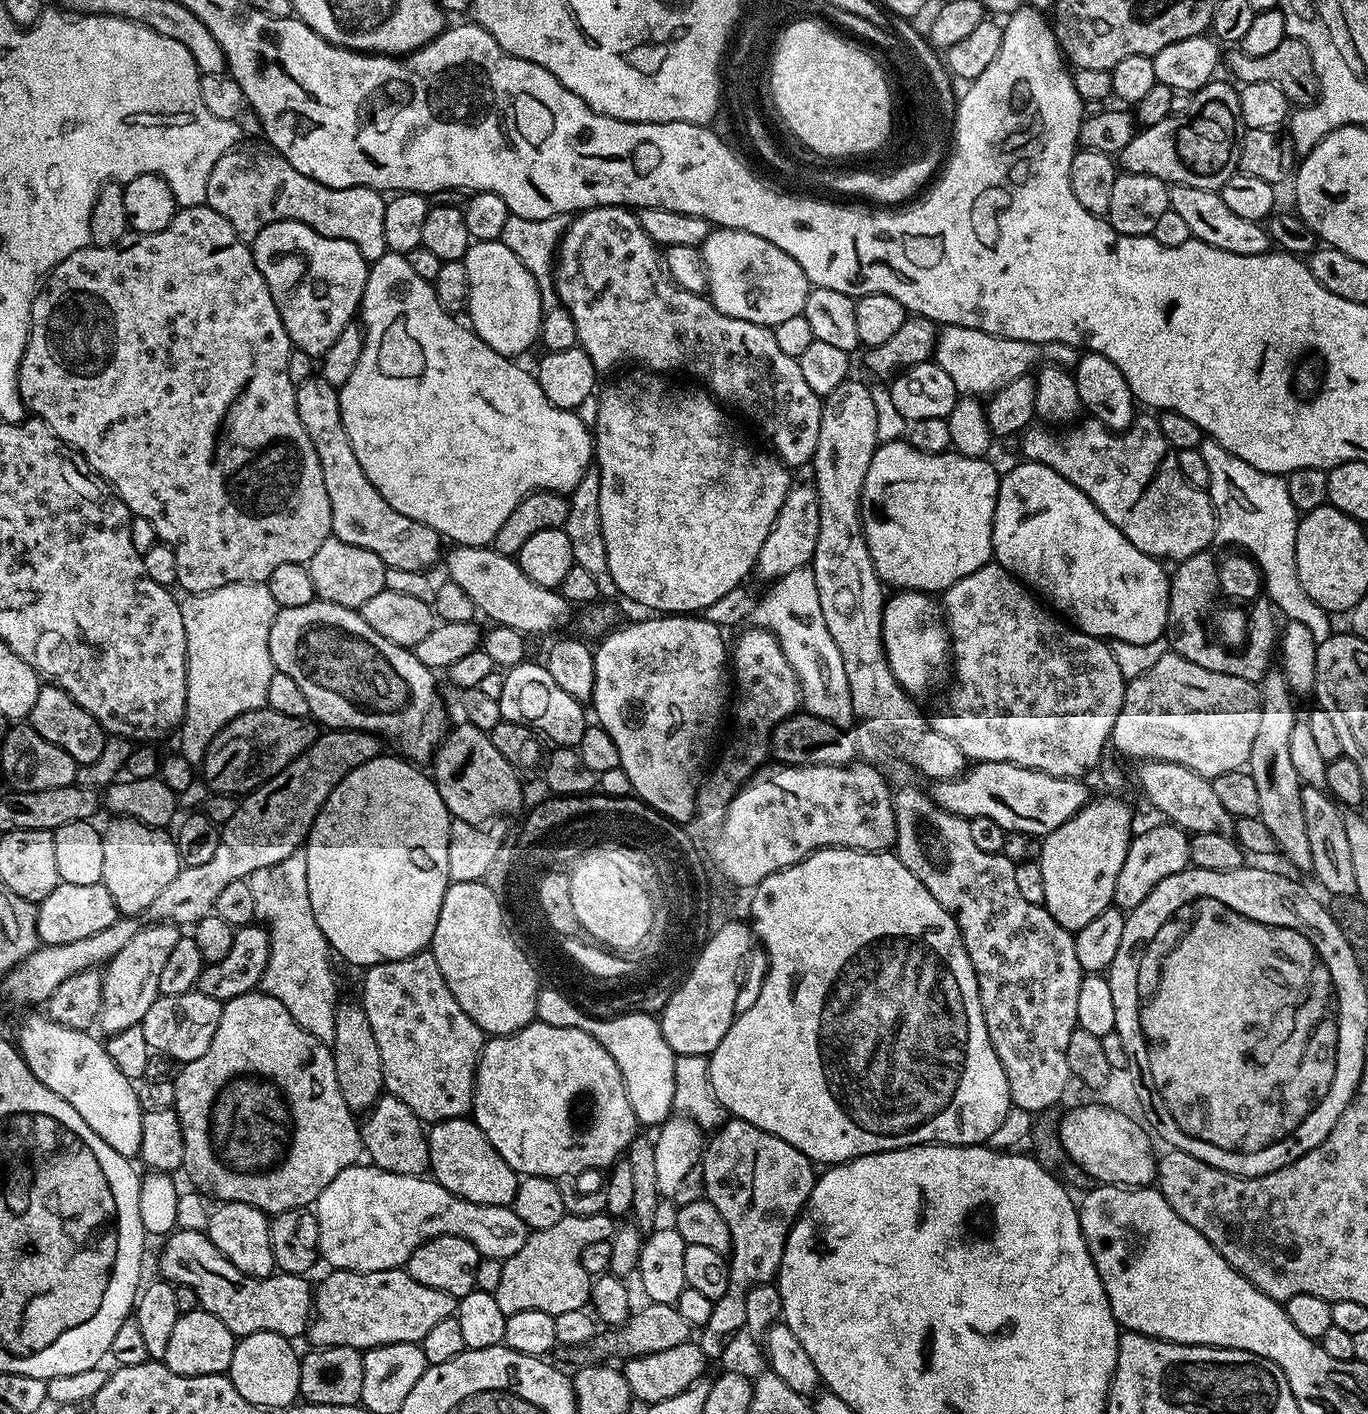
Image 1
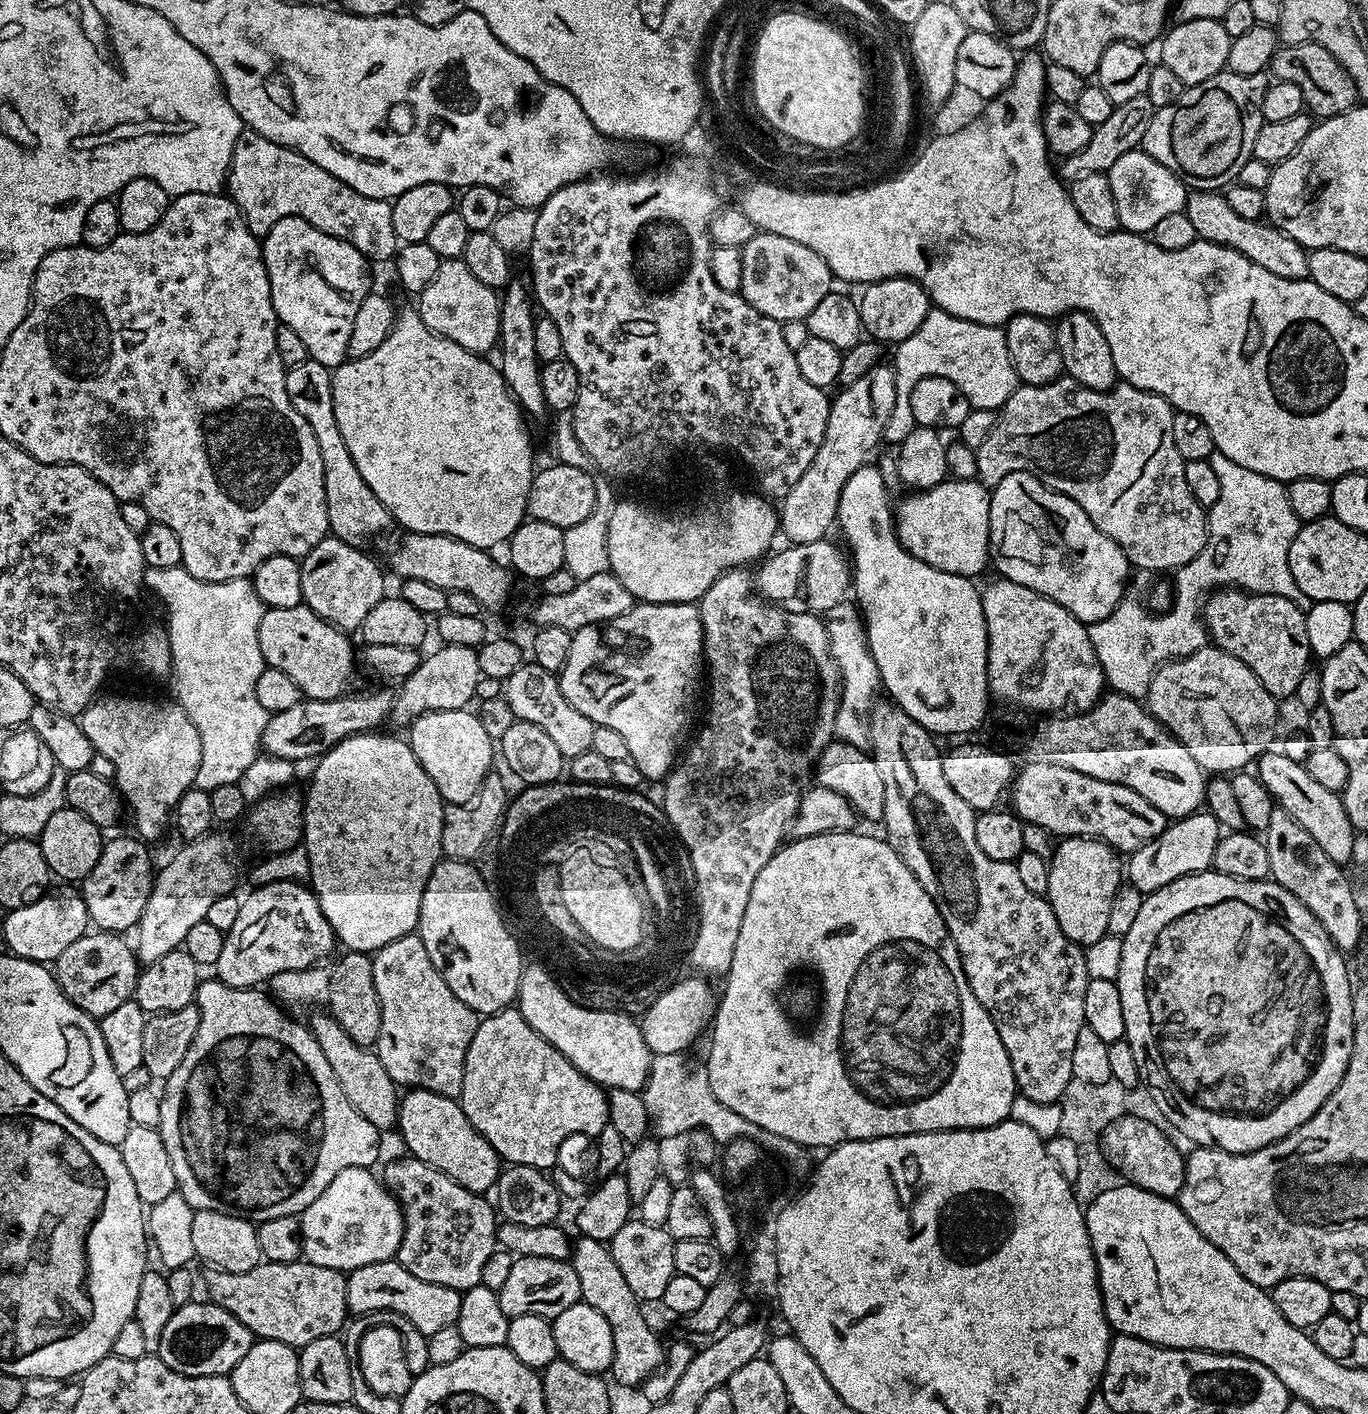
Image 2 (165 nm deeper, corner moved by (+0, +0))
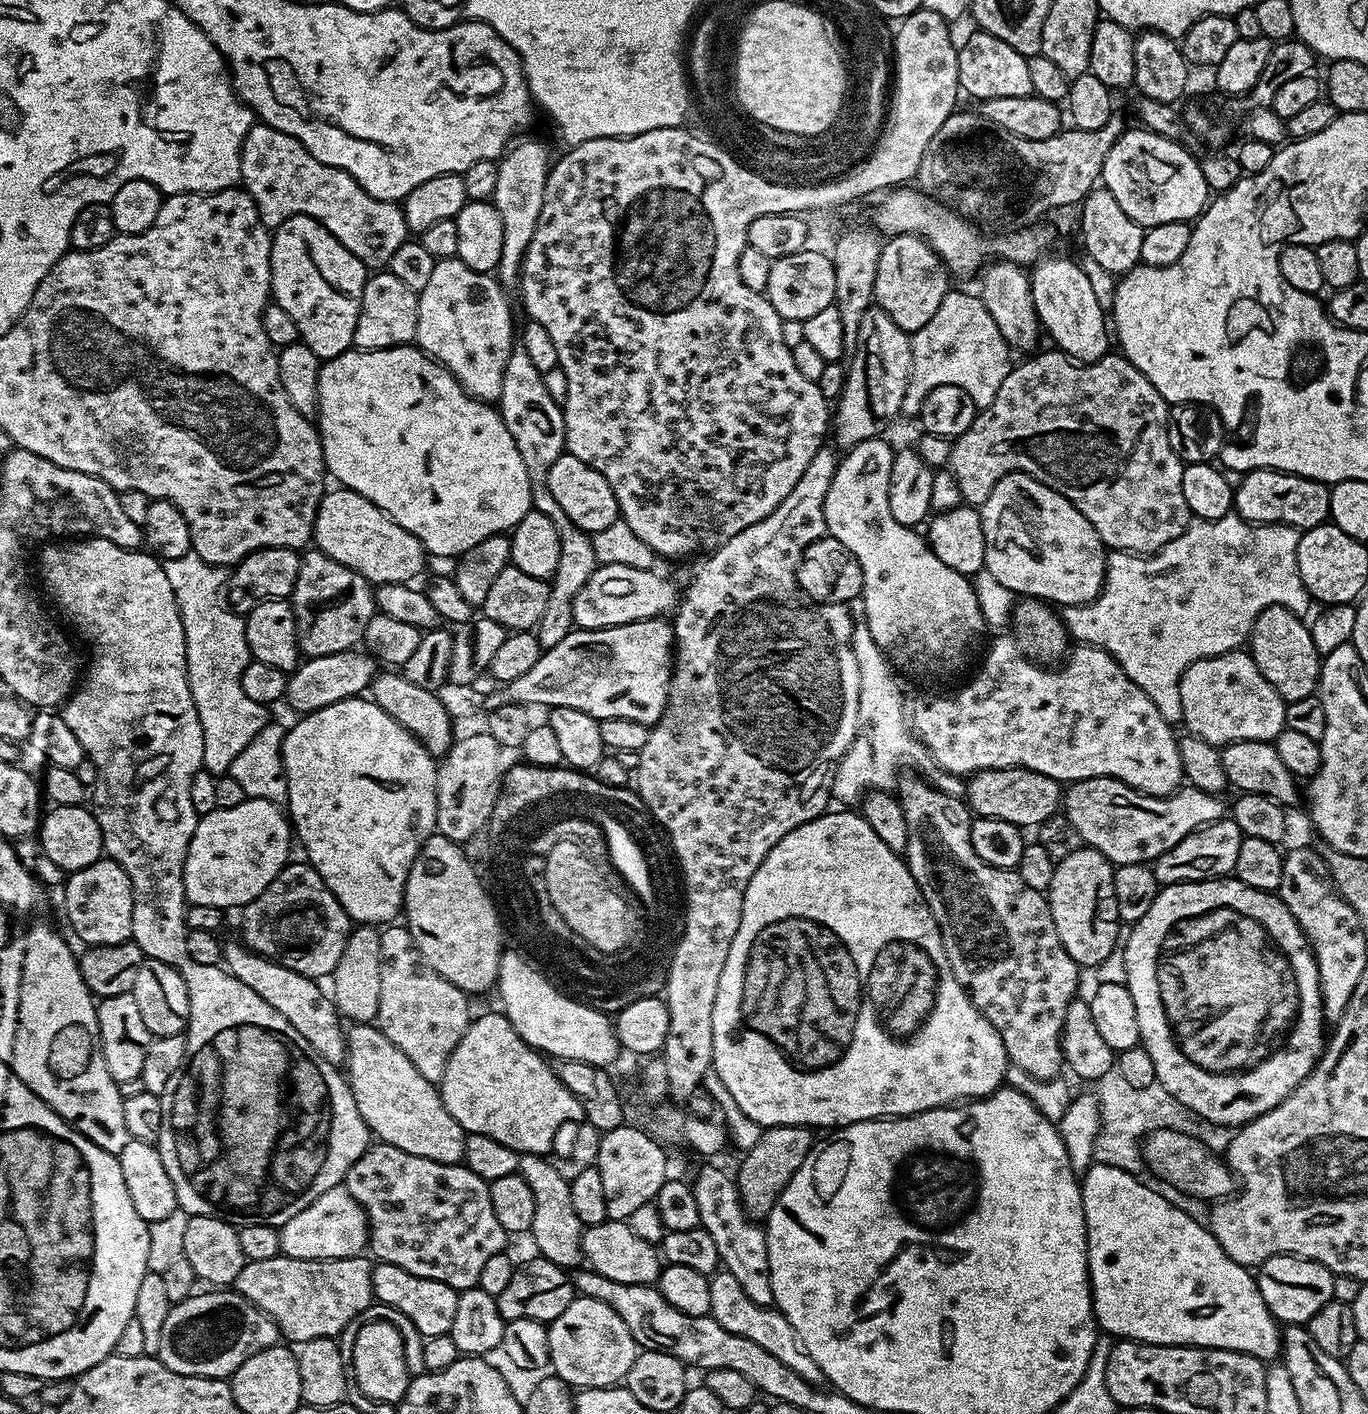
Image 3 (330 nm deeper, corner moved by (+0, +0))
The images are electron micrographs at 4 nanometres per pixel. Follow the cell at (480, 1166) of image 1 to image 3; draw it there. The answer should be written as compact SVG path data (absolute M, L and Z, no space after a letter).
M353 1023L346 1035L346 1079L369 1133L379 1143L398 1146L398 1150L406 1150L406 1154L418 1154L443 1164L461 1163L466 1133L450 1118L437 1085L422 1078L422 1074L414 1070L414 1062L372 1024Z

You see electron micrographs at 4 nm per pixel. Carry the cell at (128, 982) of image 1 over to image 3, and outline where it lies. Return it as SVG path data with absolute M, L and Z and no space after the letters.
M245 798L238 806L215 808L210 814L199 817L190 838L190 846L184 863L184 893L189 905L214 906L225 910L243 909L258 894L274 882L274 878L289 863L288 851L294 848L294 829L285 809L274 801Z

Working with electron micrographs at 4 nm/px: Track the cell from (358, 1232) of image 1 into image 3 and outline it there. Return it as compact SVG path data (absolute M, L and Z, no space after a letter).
M337 1186L326 1190L306 1210L298 1210L290 1222L280 1225L280 1251L299 1260L333 1260L359 1256L369 1247L370 1229L364 1207L354 1199L348 1189Z

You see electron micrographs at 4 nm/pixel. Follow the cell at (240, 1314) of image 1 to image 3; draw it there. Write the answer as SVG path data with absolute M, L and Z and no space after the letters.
M281 1254L262 1262L247 1261L234 1288L280 1327L285 1341L299 1346L314 1338L339 1337L351 1320L360 1320L362 1310L374 1302L373 1267L364 1254L333 1260L299 1260Z

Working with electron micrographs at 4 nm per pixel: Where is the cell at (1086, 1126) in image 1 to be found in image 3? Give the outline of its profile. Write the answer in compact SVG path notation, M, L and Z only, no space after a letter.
M1174 1129L1154 1130L1143 1139L1142 1149L1147 1171L1174 1186L1175 1190L1207 1202L1219 1202L1233 1195L1234 1177L1227 1163L1198 1138Z

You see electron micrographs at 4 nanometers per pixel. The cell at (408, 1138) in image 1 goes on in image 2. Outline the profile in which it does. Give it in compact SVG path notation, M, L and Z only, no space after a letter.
M331 1014L316 1016L310 1023L310 1031L316 1039L316 1047L320 1053L326 1056L326 1062L334 1070L334 1078L338 1078L338 1086L342 1086L342 1094L370 1122L370 1126L381 1130L387 1128L395 1129L397 1127L396 1119L400 1113L401 1093L398 1091L398 1085L392 1081L390 1074L386 1074L386 1066L376 1057L372 1048L363 1048L360 1044L354 1042L342 1026Z

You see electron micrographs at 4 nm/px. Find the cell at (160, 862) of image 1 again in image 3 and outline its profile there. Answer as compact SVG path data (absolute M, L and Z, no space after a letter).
M101 858L90 866L71 873L62 885L64 912L72 932L84 946L127 944L132 940L132 911L134 898L130 878L118 862Z

